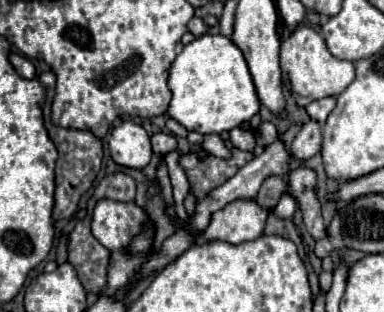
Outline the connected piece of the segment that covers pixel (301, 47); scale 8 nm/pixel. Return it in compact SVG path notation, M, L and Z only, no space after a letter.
M300 26L294 34L288 36L288 40L282 42L280 66L300 106L306 106L326 96L338 96L354 80L354 64L334 58L326 48L324 38L312 26Z

